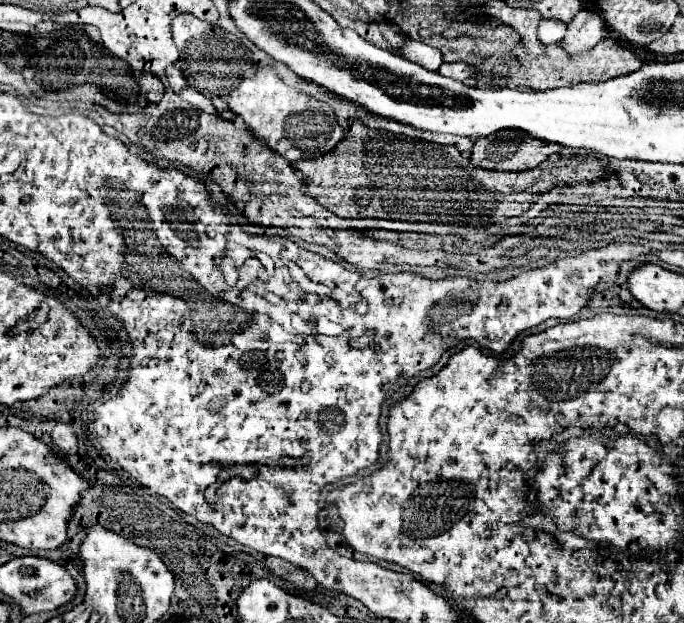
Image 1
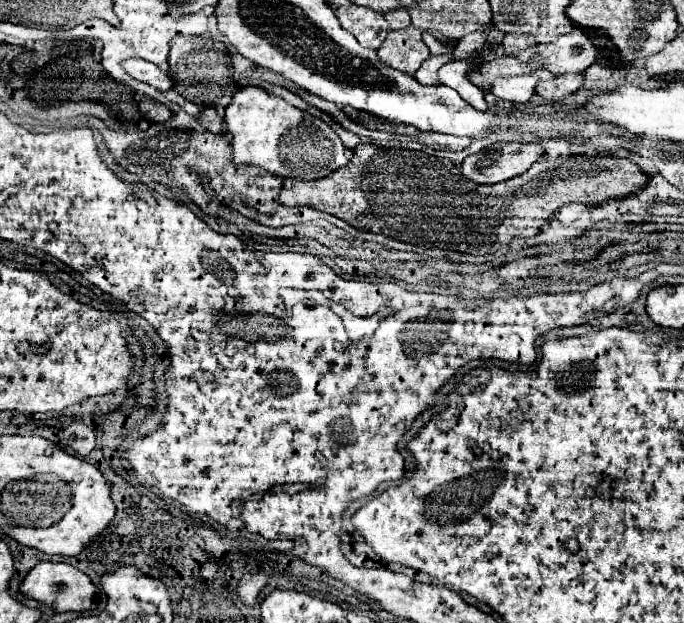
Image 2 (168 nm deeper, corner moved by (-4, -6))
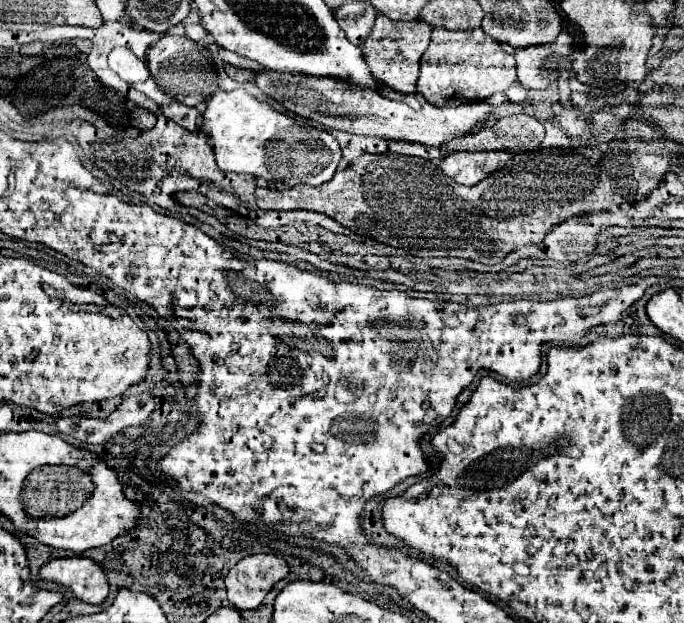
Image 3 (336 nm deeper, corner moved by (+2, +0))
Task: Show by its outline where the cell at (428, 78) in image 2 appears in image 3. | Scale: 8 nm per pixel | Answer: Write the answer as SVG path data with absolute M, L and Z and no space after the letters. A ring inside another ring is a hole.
M433 28L431 44L421 58L419 92L429 104L459 106L467 102L487 100L497 92L505 92L517 78L517 64L513 50L497 44L495 38L481 28L475 30L447 30Z

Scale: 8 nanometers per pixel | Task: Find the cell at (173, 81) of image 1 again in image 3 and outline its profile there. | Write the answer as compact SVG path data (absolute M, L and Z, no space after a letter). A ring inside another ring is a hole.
M115 48L109 54L109 66L125 80L125 82L141 82L149 78L149 70L145 62L141 62L129 48Z

